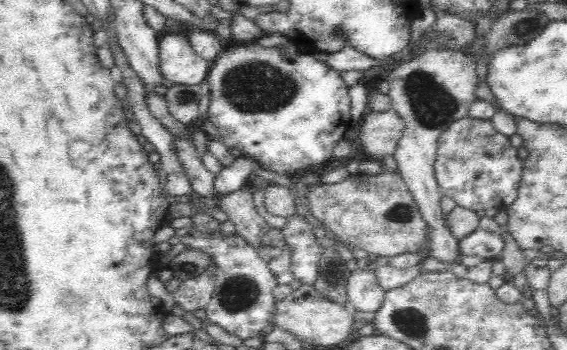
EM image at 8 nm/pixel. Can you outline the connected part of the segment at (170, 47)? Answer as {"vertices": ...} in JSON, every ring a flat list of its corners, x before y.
{"vertices":[[168,31,159,39,159,68,162,77,176,86,199,86,211,63,194,54,188,33]]}

